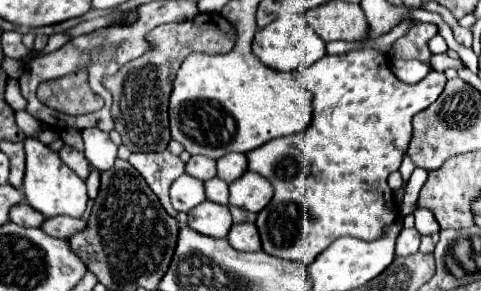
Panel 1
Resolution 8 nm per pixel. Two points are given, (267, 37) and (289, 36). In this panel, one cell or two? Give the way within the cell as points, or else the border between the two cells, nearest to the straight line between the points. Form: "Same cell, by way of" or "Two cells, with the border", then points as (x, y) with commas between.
Same cell, by way of (278, 38)

